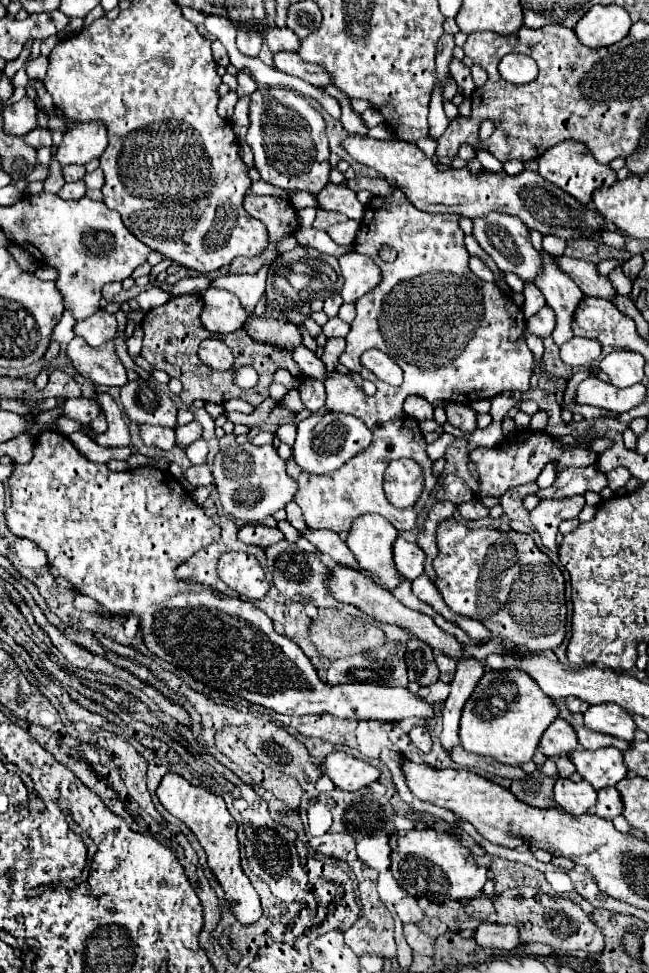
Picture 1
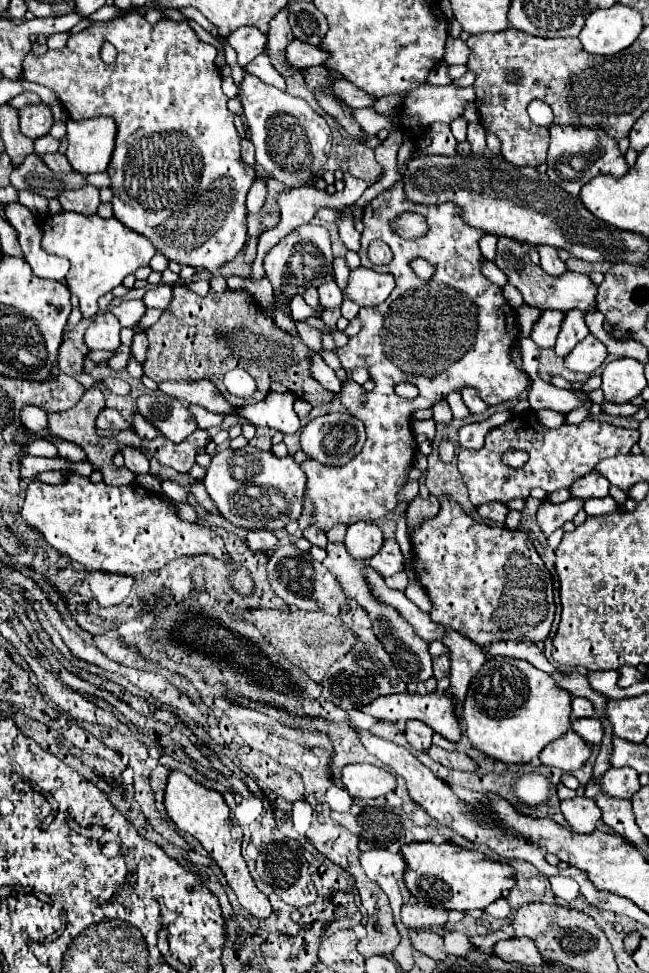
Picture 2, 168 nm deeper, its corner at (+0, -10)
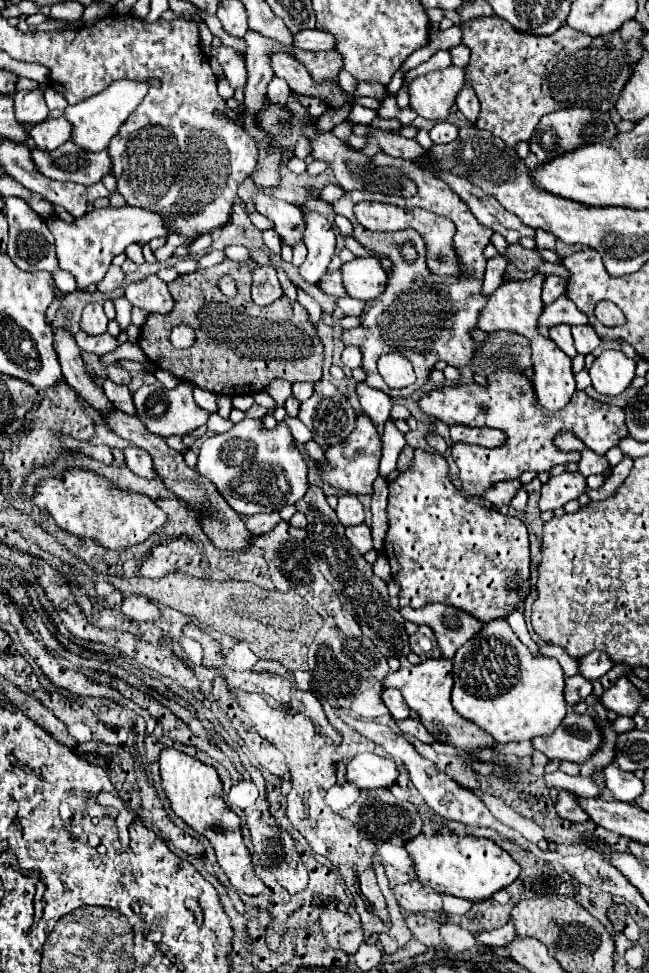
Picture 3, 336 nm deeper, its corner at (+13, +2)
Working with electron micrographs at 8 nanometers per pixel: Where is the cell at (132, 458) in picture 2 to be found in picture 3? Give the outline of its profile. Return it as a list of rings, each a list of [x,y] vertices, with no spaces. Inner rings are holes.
[[[126,447],[124,455],[126,455],[126,465],[132,473],[136,473],[138,477],[144,477],[144,479],[158,479],[154,465],[152,465],[152,457],[148,457],[148,453],[144,449]]]

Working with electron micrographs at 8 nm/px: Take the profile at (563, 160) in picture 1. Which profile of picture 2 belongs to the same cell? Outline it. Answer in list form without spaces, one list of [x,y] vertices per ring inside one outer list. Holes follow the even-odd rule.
[[[551,127],[551,145],[547,155],[547,175],[569,195],[577,197],[581,185],[589,183],[589,179],[609,173],[611,177],[623,177],[627,173],[625,157],[621,157],[617,143],[597,127]]]

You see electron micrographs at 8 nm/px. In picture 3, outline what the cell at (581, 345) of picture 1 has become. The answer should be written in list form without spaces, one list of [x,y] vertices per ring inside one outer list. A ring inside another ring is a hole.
[[[580,325],[580,327],[572,327],[572,335],[574,335],[574,345],[576,351],[580,355],[588,355],[592,353],[602,341],[596,335],[596,331],[592,329],[592,325]]]

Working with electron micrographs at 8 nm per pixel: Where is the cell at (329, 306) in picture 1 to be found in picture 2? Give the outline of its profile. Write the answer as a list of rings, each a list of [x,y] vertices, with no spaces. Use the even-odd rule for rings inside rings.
[[[335,281],[325,283],[319,287],[319,299],[323,309],[339,309],[343,303],[343,291],[337,287]]]

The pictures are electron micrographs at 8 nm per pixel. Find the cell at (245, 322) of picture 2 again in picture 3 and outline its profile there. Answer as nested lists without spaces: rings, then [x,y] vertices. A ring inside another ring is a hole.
[[[224,259],[210,269],[198,269],[168,283],[176,305],[168,315],[154,313],[146,319],[140,329],[140,349],[156,367],[218,395],[254,395],[272,379],[316,383],[322,377],[324,345],[308,311],[300,303],[290,303],[286,295],[268,307],[254,305],[250,299],[252,273],[254,265]],[[224,273],[236,279],[238,295],[234,299],[228,299],[218,289],[218,279]],[[182,323],[196,331],[196,343],[188,349],[174,349],[170,331]]]

